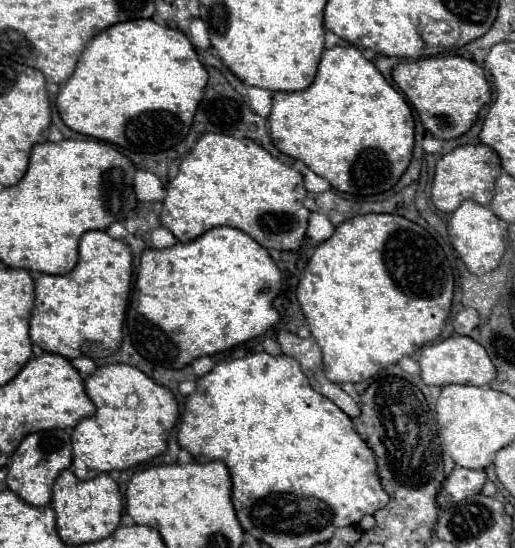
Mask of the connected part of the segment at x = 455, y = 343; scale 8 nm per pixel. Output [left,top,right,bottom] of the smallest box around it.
[421,336,495,386]

